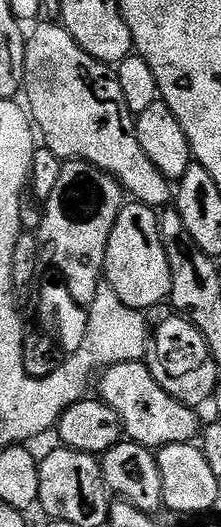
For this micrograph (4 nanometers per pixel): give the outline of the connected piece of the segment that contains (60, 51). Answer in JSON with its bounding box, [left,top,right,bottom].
[22,23,173,210]

